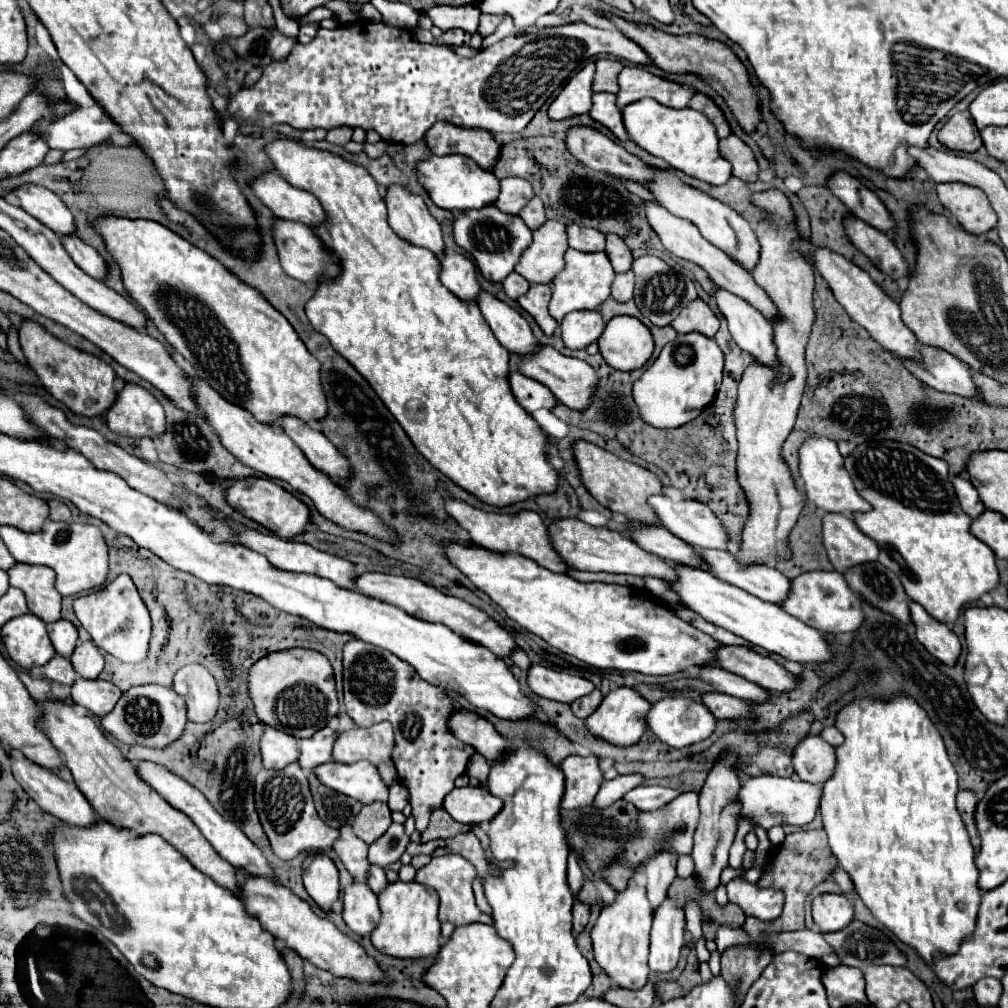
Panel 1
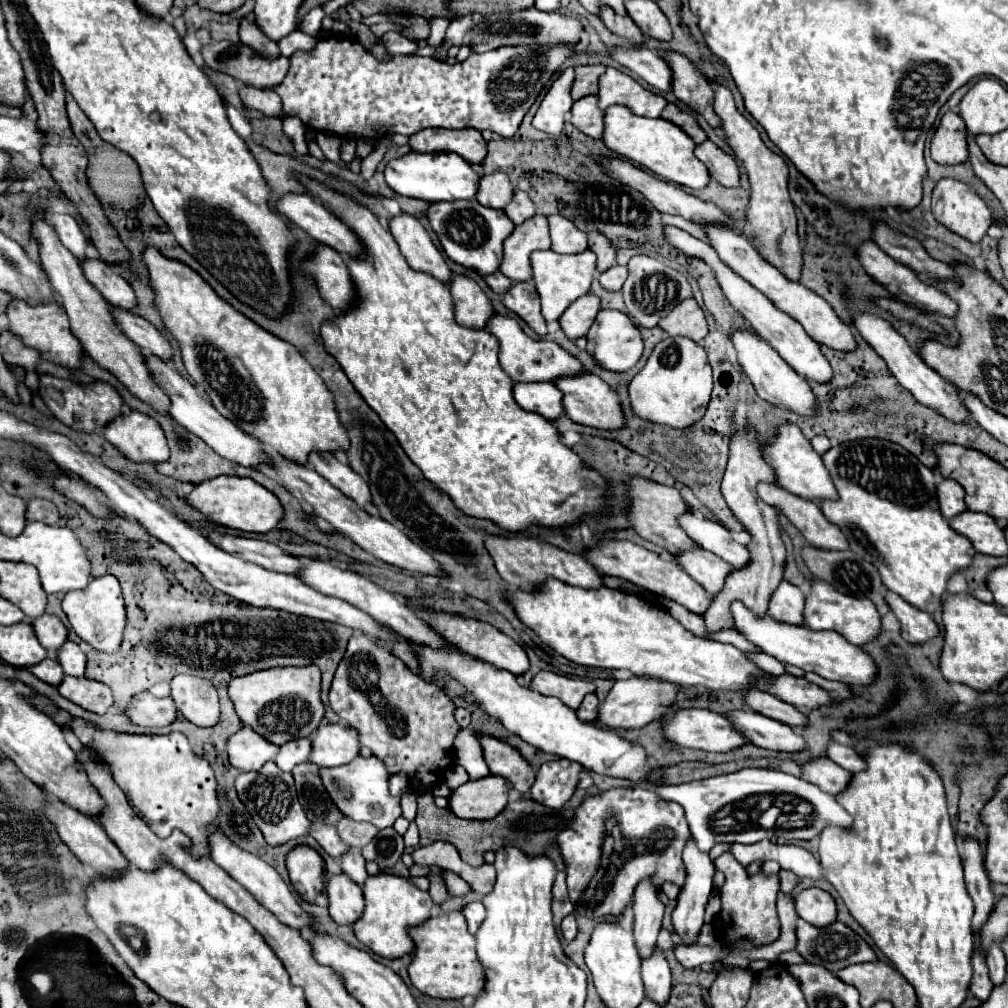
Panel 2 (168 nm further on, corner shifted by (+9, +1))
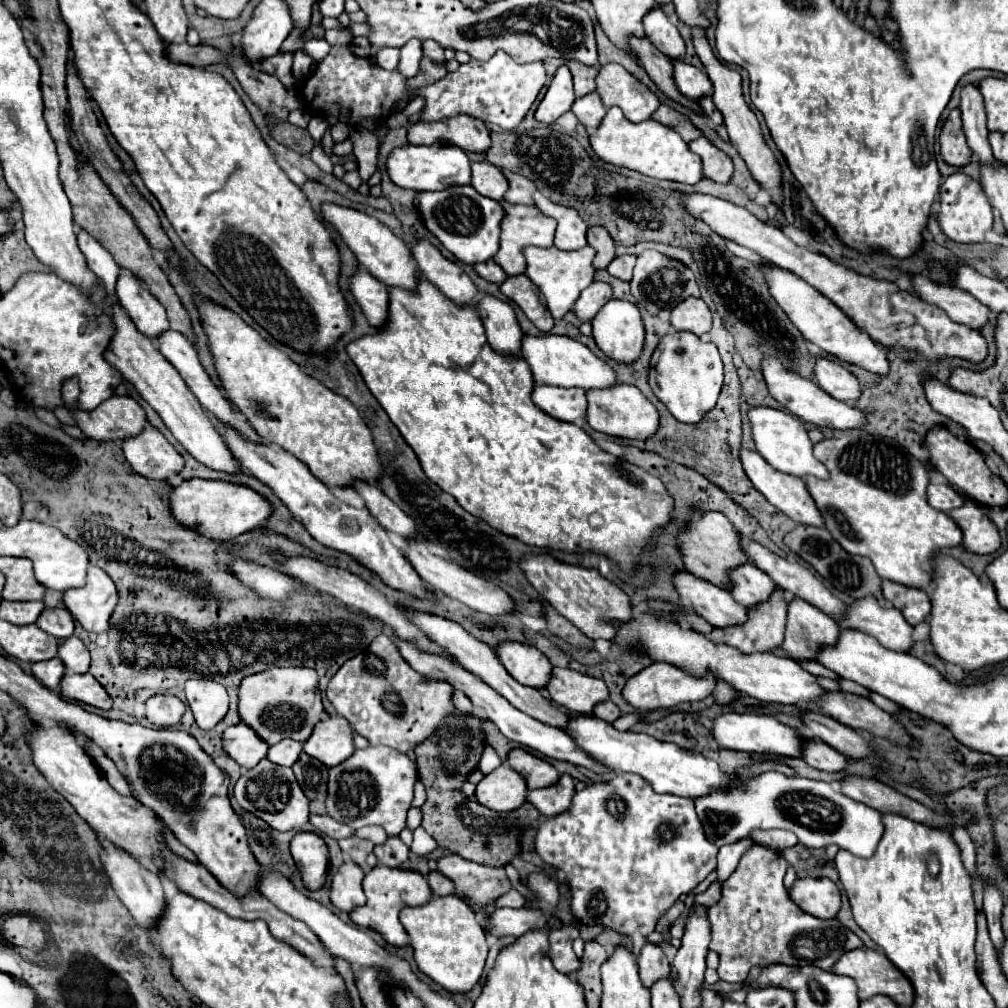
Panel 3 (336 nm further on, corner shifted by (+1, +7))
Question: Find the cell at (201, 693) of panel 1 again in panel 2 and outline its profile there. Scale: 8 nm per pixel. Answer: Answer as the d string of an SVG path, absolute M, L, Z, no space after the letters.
M176 675L172 679L172 699L178 711L198 727L214 727L220 721L218 695L208 679Z

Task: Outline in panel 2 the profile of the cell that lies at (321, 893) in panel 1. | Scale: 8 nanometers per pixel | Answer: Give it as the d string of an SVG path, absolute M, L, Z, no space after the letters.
M296 845L286 855L286 867L296 893L304 901L314 903L314 899L320 895L324 887L326 865L320 853L308 845Z

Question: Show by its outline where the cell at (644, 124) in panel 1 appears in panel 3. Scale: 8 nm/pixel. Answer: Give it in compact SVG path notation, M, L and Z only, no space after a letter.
M618 107L608 109L600 127L590 135L590 145L602 161L628 167L648 177L672 179L690 185L702 181L702 159L696 153L690 153L688 143L682 141L682 137L672 127L666 127L654 119L632 123Z

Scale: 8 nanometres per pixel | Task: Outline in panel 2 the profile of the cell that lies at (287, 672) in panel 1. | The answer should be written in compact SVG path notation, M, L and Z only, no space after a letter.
M314 665L276 667L236 677L228 685L228 697L242 725L252 727L274 745L310 737L324 717L324 705L320 701L320 669Z

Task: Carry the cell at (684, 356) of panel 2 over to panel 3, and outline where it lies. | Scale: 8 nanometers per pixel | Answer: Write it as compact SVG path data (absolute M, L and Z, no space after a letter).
M676 331L662 337L650 361L648 383L654 395L682 423L698 423L710 409L714 409L718 393L722 389L722 381L724 371L716 345L706 343L688 331Z

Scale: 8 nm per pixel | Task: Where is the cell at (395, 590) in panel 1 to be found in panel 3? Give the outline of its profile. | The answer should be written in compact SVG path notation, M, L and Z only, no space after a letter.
M500 641L494 653L518 683L530 687L544 687L548 683L552 665L536 647L518 641Z

